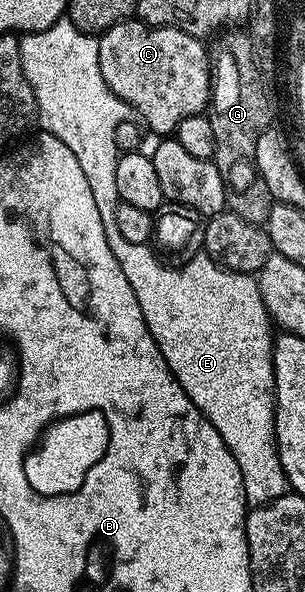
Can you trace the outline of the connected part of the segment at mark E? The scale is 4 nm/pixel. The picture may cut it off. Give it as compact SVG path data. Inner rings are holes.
M64 18L53 22L53 26L49 26L40 32L28 32L20 35L19 53L21 54L21 70L25 70L25 78L29 82L29 86L33 86L37 120L40 125L43 123L41 125L42 131L61 138L61 142L65 142L65 146L69 146L69 150L73 150L74 156L77 157L77 163L81 166L81 170L89 182L89 190L93 190L93 199L97 202L97 210L101 213L101 226L105 226L105 238L109 242L109 250L113 250L113 258L117 258L117 262L121 262L121 270L124 272L125 278L129 278L129 286L133 286L133 294L137 294L137 302L141 302L141 314L149 326L149 334L153 334L153 338L157 342L169 370L175 375L177 382L193 402L193 406L197 406L197 410L201 410L201 414L211 423L213 430L217 430L217 434L221 434L225 446L229 446L229 454L233 454L233 458L237 458L237 466L241 466L241 482L245 482L245 498L248 505L251 508L263 508L267 504L272 504L277 498L288 495L287 475L281 466L281 458L275 441L275 346L273 343L273 331L271 332L273 324L267 315L265 302L259 293L258 279L249 272L234 272L224 268L223 265L218 264L216 260L211 259L206 254L192 255L190 258L184 259L187 261L180 268L170 268L169 265L162 264L155 257L156 249L151 244L128 242L119 233L117 230L117 206L121 201L117 194L117 162L121 154L117 150L116 135L117 126L121 126L121 122L129 119L129 109L124 100L117 98L117 94L113 94L113 90L109 90L105 78L101 78L99 42L92 33L77 30L77 26L73 26L71 20Z

